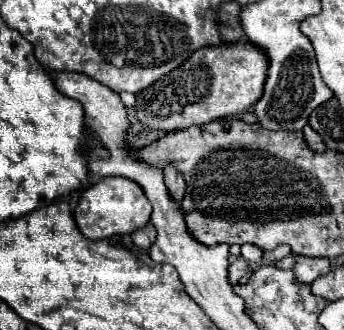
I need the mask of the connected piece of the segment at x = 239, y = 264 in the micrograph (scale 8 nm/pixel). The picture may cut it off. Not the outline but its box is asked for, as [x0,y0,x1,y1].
[229,257,249,283]

